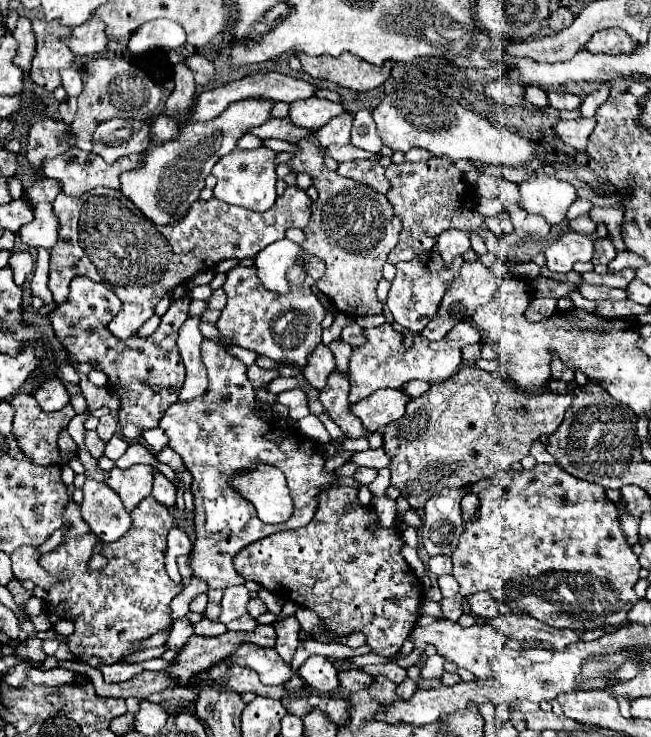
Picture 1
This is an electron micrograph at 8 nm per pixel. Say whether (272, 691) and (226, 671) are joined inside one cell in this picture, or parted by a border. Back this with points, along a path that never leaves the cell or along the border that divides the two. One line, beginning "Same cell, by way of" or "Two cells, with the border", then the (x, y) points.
Same cell, by way of (267, 689)

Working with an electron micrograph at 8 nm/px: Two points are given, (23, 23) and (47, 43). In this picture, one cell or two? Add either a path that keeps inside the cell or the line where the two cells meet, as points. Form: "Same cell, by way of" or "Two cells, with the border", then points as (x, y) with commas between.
Two cells, with the border (28, 74), (30, 73), (32, 67), (32, 60), (34, 59), (37, 46), (34, 31), (32, 30), (31, 25), (32, 19)

